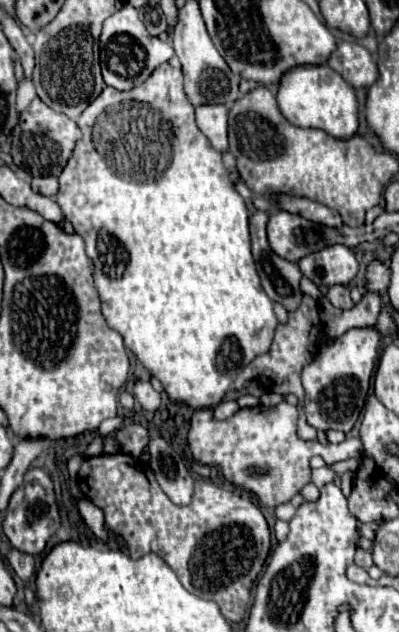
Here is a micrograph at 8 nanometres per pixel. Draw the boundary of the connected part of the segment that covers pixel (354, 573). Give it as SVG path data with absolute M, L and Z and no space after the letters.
M350 565L348 567L348 577L352 579L352 581L356 581L356 583L364 583L364 585L370 585L370 577L368 577L368 573L366 573L366 569L362 569L362 567L358 567L358 565Z

